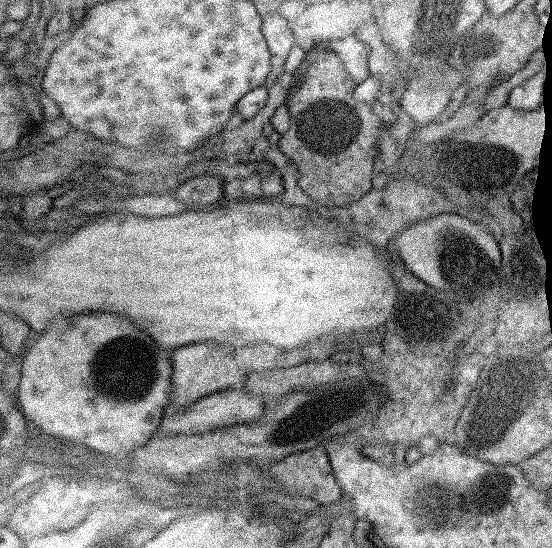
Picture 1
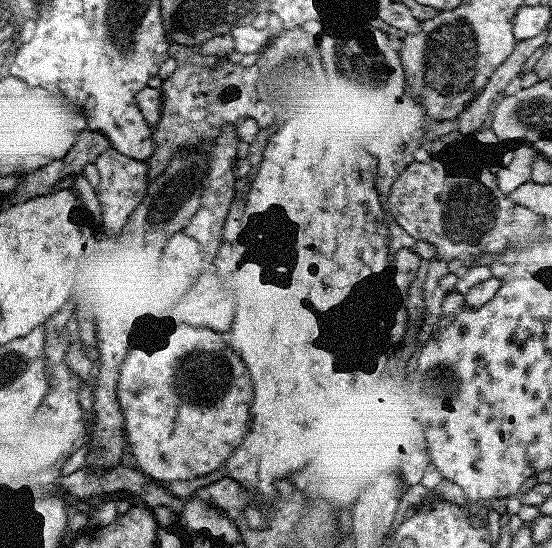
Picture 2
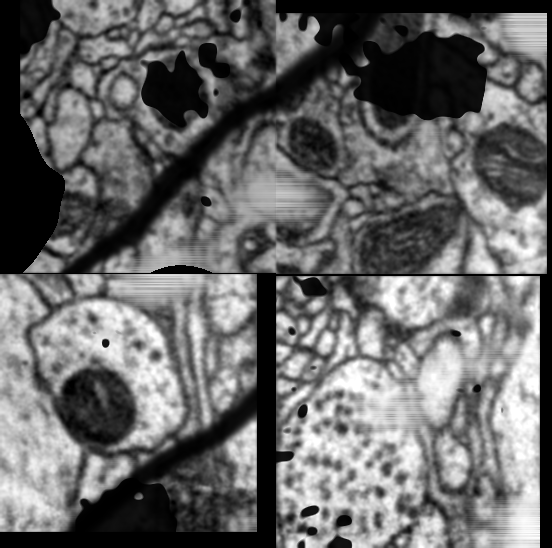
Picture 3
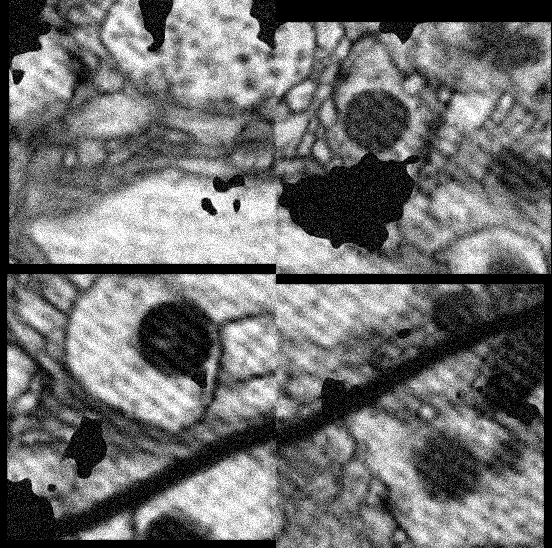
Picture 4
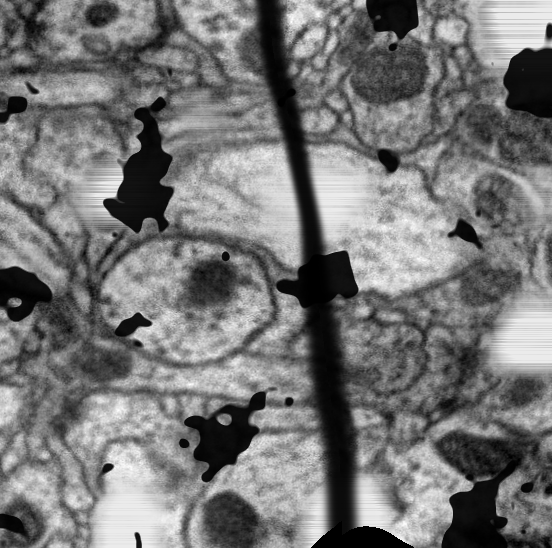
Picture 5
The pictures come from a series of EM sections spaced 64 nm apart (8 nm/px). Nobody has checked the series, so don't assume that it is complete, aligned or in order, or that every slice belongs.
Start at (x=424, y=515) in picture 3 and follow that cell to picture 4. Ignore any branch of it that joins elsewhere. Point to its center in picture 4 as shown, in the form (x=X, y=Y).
(x=281, y=138)

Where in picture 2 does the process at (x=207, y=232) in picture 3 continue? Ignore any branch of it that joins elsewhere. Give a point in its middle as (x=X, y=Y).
(x=422, y=12)

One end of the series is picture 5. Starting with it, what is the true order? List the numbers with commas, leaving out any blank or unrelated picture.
5, 2, 1, 4, 3

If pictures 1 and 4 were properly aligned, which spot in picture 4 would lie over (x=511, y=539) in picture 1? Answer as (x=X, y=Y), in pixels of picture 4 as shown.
(x=523, y=507)

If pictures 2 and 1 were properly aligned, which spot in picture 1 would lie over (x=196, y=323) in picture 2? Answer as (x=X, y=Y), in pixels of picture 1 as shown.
(x=178, y=382)

